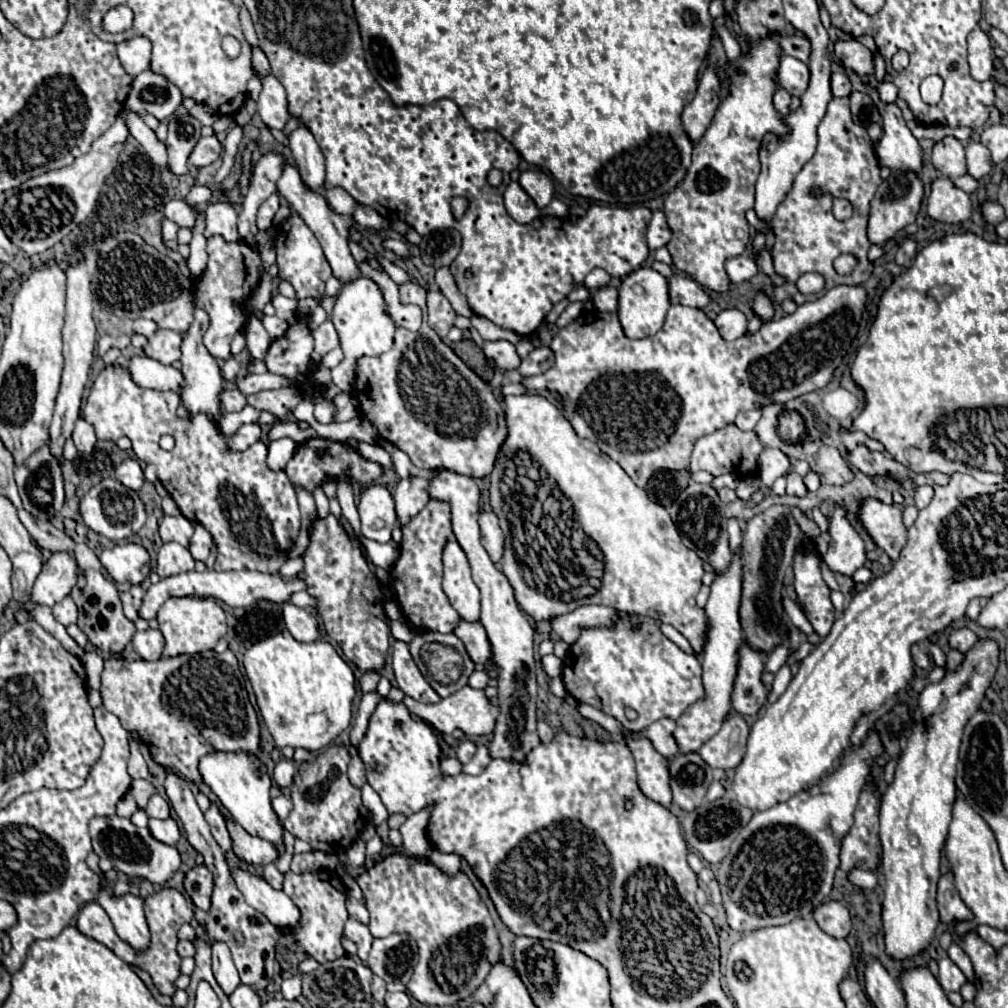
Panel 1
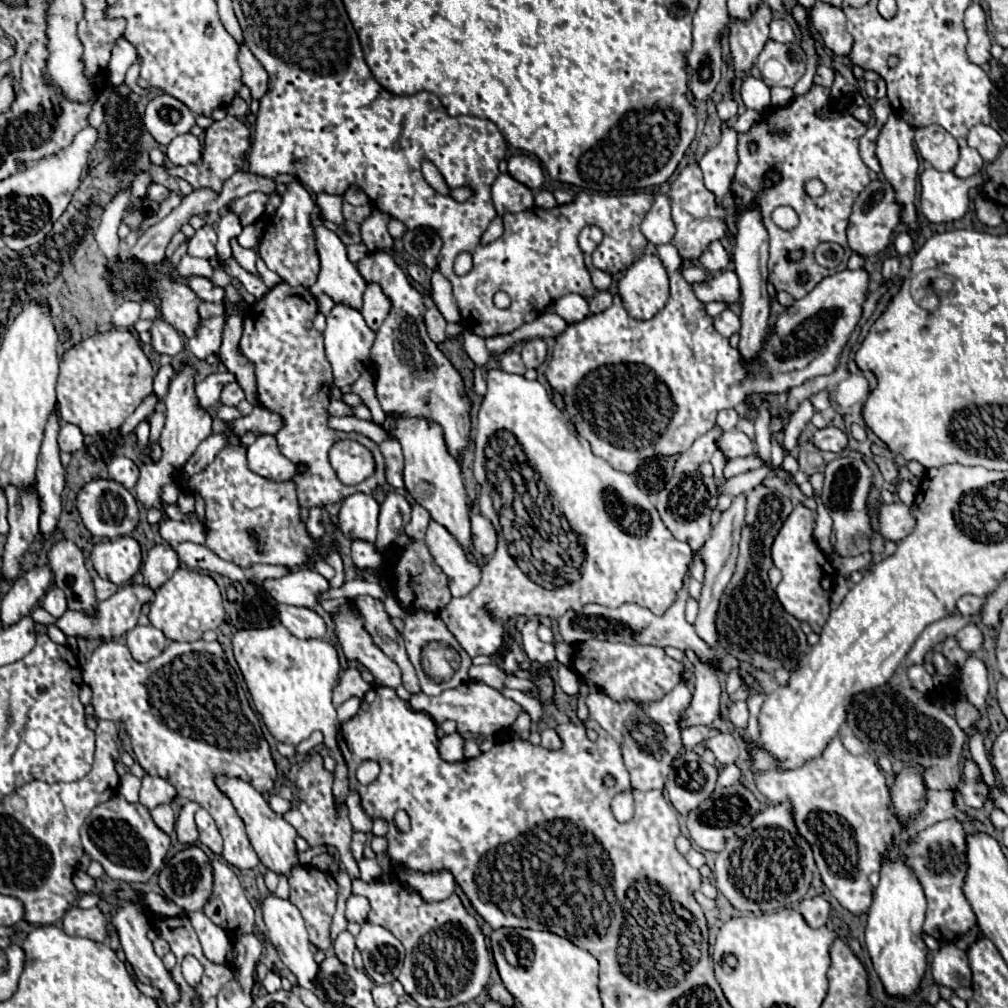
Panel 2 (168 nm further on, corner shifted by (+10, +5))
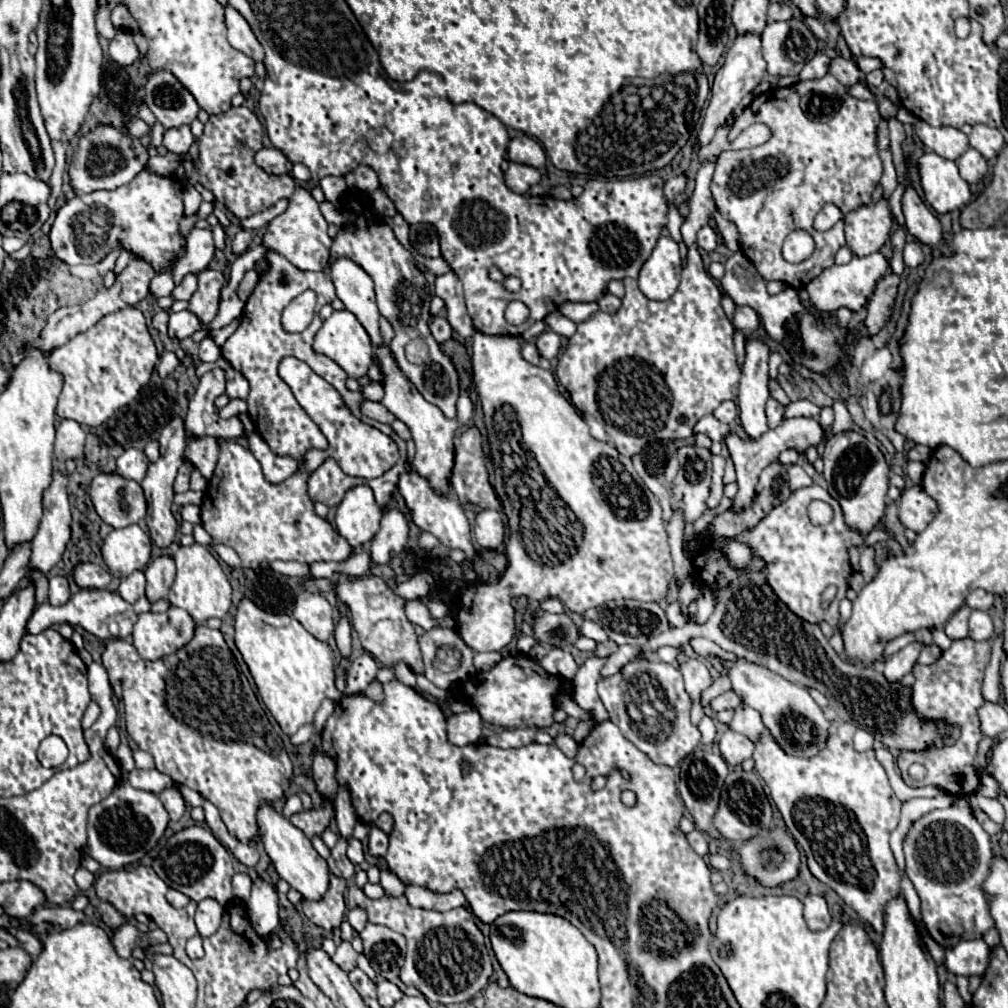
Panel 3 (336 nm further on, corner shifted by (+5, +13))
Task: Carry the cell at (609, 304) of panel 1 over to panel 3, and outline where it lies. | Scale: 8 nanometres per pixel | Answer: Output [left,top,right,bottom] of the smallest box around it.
[597,293,621,313]

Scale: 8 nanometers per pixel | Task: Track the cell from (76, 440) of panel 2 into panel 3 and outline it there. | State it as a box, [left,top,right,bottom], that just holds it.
[55,419,85,463]

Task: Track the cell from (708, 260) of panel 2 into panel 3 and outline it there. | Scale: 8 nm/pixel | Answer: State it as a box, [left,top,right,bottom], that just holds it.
[697,225,719,253]

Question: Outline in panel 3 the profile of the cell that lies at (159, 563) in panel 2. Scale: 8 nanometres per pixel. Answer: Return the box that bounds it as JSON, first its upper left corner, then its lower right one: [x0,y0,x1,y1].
[145,555,175,603]

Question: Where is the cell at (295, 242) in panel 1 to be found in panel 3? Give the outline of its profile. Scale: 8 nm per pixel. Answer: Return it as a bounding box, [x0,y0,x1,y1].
[263,187,333,271]

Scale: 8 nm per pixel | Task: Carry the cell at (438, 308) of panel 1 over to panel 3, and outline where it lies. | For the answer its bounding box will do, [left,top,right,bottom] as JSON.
[431,315,453,343]

